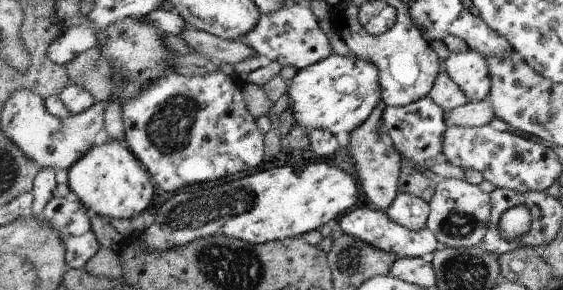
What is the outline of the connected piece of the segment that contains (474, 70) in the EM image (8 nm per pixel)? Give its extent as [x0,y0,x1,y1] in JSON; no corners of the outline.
[442,51,492,102]

